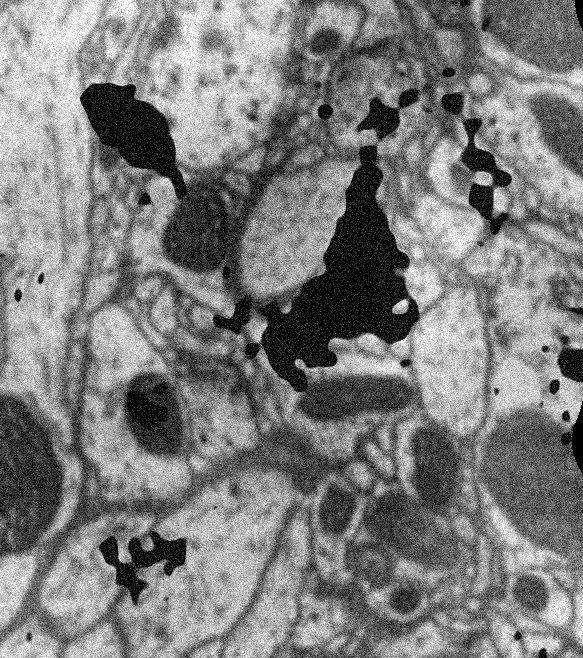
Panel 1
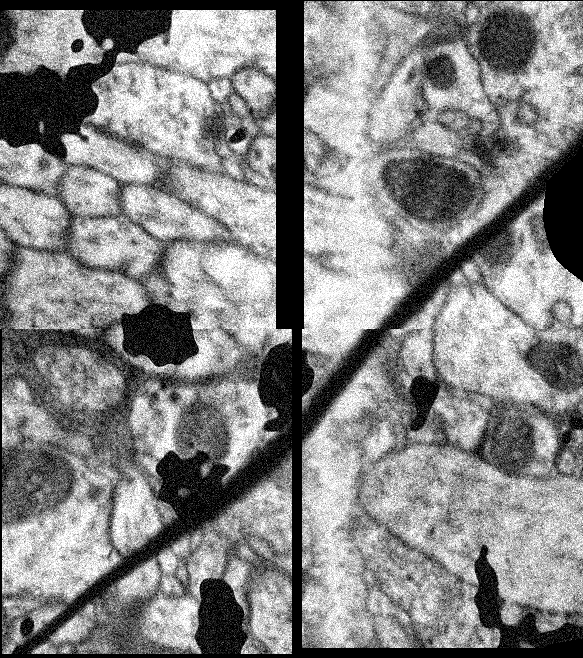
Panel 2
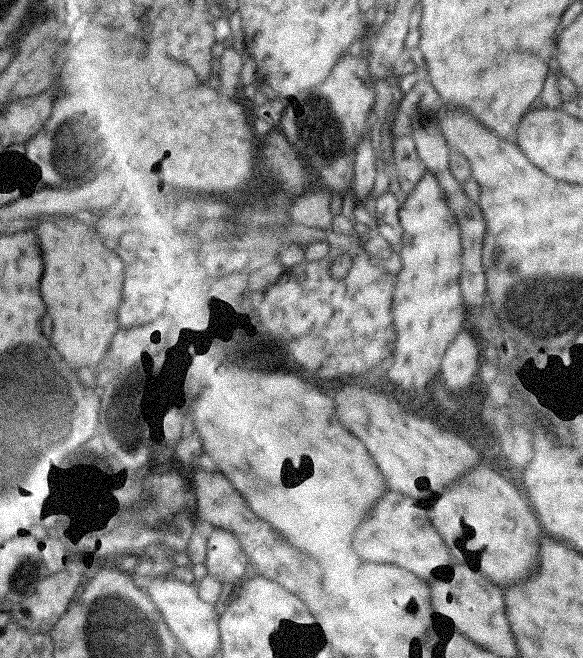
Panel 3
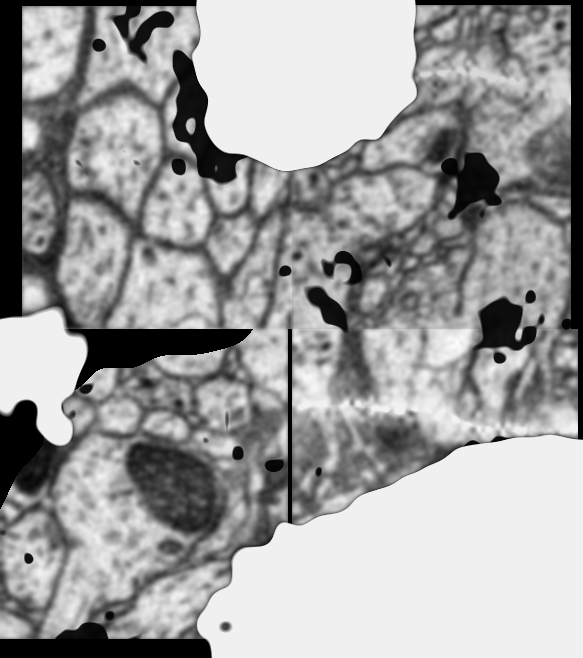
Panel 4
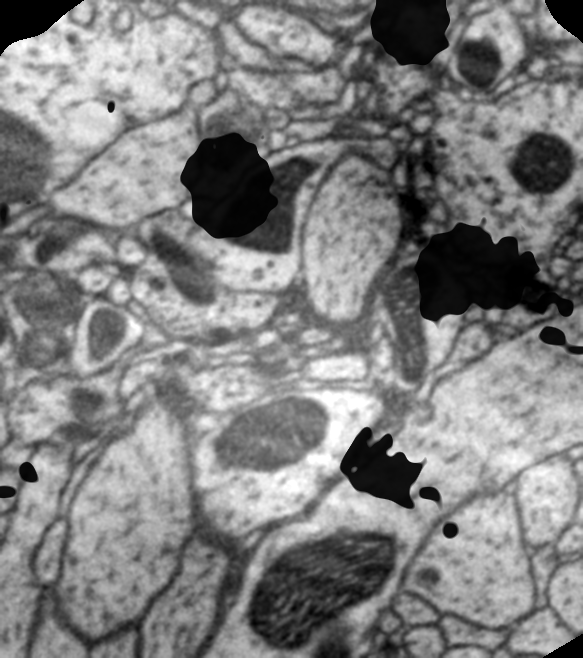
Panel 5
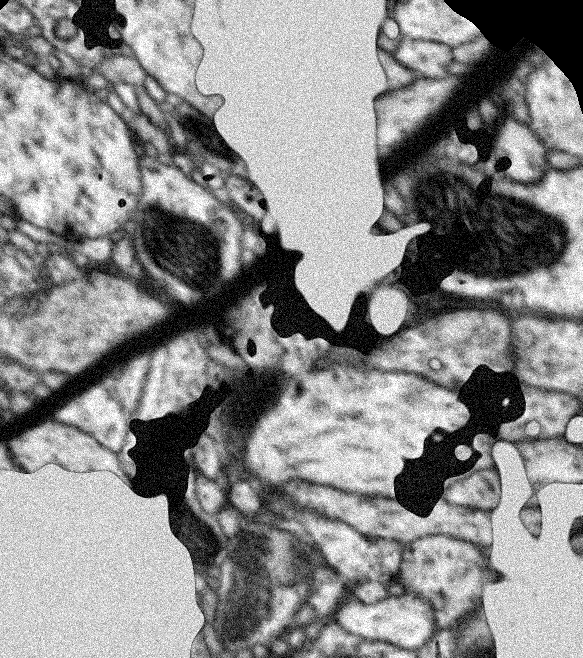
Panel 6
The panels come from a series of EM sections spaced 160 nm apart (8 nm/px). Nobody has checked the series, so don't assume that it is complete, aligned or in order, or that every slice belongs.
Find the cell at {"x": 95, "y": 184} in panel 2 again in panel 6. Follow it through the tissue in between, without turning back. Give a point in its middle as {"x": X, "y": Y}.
{"x": 542, "y": 473}

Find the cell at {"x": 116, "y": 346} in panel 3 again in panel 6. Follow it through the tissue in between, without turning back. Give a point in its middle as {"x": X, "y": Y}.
{"x": 188, "y": 239}

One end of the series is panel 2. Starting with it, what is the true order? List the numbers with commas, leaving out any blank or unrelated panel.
2, 4, 3, 6, 1, 5

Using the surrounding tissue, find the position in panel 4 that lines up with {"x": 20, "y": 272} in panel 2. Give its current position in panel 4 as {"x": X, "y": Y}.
{"x": 132, "y": 149}

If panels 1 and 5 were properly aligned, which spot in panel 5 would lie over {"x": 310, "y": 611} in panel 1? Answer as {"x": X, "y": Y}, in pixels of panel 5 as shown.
{"x": 34, "y": 425}

